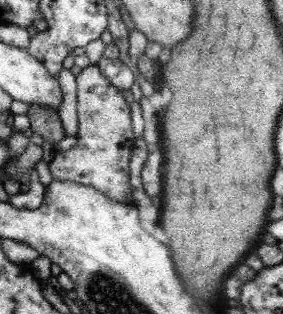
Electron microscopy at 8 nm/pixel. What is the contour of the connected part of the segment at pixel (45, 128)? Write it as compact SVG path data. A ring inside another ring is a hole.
M31 103L27 104L26 116L30 122L32 133L41 136L45 142L51 142L56 148L56 143L64 137L57 112L53 112L45 106Z

